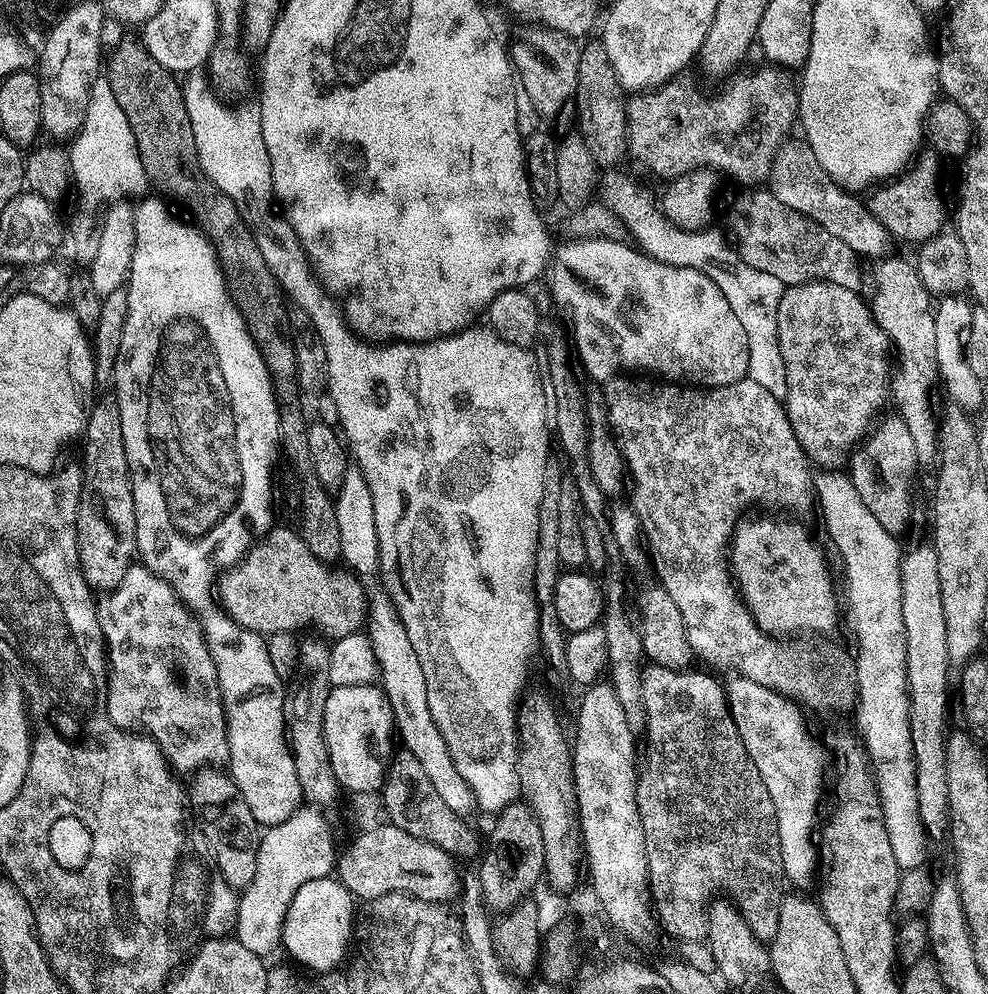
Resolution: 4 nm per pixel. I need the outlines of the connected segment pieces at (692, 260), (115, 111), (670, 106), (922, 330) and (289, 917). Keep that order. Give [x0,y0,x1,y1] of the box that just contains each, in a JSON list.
[[602,171,786,397],[66,78,142,266],[627,66,794,186],[870,258,940,465],[283,876,354,972]]

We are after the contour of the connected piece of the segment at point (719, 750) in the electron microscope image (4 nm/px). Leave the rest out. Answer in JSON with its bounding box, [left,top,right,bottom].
[636,663,782,941]

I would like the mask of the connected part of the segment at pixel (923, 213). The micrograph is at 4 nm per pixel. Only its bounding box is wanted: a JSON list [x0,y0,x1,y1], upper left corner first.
[866,147,945,246]

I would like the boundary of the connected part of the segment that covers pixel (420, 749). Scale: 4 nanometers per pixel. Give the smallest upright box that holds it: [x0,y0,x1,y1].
[366,594,476,813]

